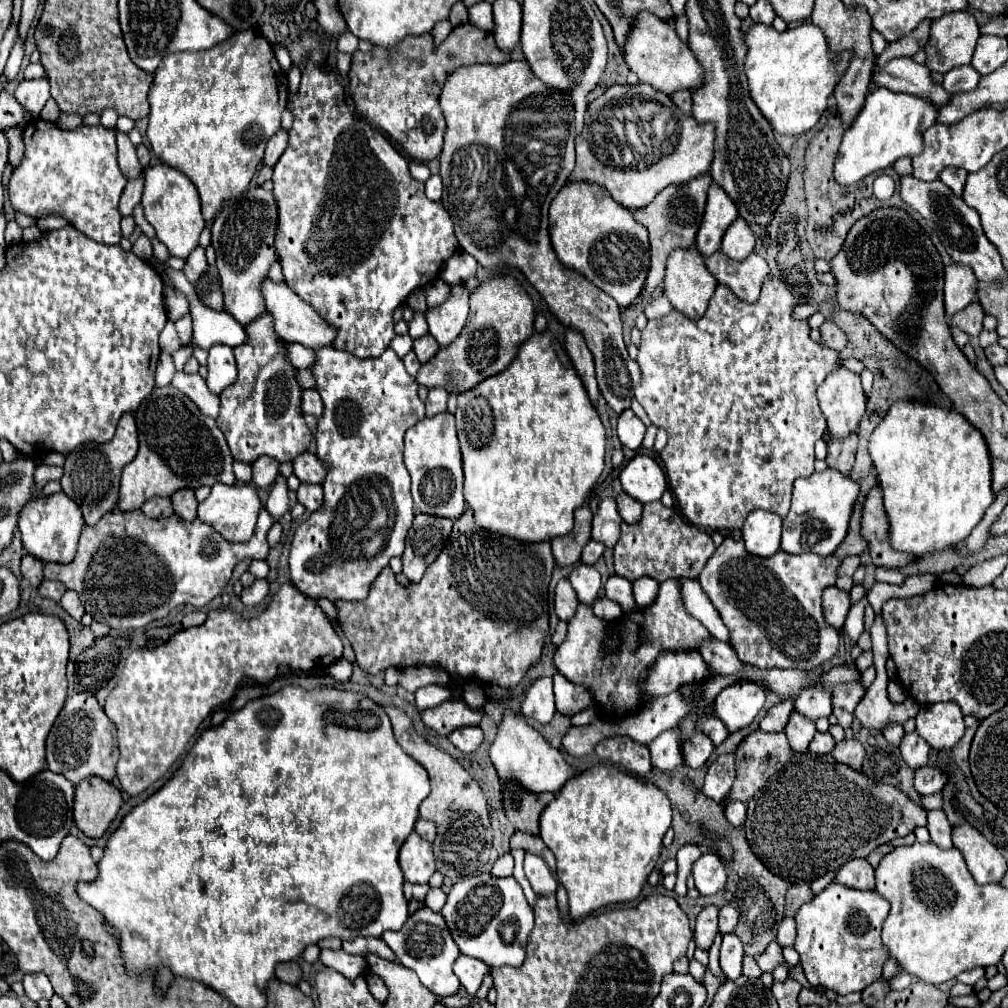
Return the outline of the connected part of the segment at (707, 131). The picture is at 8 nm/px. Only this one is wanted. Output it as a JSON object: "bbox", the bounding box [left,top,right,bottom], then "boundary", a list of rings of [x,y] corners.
{"bbox":[573,85,713,209],"boundary":[[[611,85],[601,97],[597,97],[593,103],[589,103],[587,111],[585,111],[585,127],[583,131],[575,137],[575,149],[577,149],[577,163],[573,169],[573,181],[585,181],[585,183],[595,183],[603,189],[607,189],[607,193],[611,193],[611,197],[623,205],[625,209],[641,209],[645,207],[661,189],[665,189],[667,185],[679,185],[679,183],[687,183],[693,177],[707,173],[713,161],[713,125],[697,125],[693,121],[691,115],[683,113],[681,109],[677,109],[671,99],[667,95],[655,95],[657,97],[657,105],[649,103],[655,107],[655,113],[661,113],[661,117],[669,119],[663,121],[659,127],[653,127],[653,119],[651,121],[641,121],[635,115],[635,109],[631,107],[631,101],[635,97],[645,97],[641,87],[631,87],[631,85]]]}

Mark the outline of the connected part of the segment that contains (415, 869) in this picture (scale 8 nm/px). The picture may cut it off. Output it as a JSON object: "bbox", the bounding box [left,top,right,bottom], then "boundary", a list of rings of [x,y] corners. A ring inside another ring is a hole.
{"bbox":[399,833,435,883],"boundary":[[[411,833],[399,851],[399,867],[409,883],[427,883],[435,873],[431,843],[421,841],[417,833]]]}

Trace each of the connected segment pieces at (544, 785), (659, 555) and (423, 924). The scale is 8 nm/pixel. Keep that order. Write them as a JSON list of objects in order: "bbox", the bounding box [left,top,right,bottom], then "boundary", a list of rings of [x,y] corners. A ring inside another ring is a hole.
[{"bbox":[489,713,579,793],"boundary":[[[507,713],[503,723],[499,725],[499,731],[497,731],[497,737],[491,745],[489,755],[491,755],[491,761],[497,769],[501,783],[507,779],[515,779],[525,789],[531,789],[533,793],[543,793],[543,791],[557,793],[565,781],[579,775],[579,771],[573,769],[563,759],[563,755],[541,737],[539,731],[535,731],[531,725],[527,725],[525,721],[521,721],[519,717],[515,717],[511,713]]]},{"bbox":[615,501,715,581],"boundary":[[[653,501],[643,507],[643,517],[639,523],[623,523],[621,539],[615,545],[615,571],[625,579],[639,579],[643,575],[665,581],[671,577],[699,577],[707,557],[715,553],[711,533],[695,529],[687,523],[675,509],[667,509],[661,501]]]},{"bbox":[381,907,459,997],"boundary":[[[423,907],[419,911],[415,911],[405,925],[399,931],[387,931],[381,937],[395,953],[397,961],[401,965],[407,965],[409,969],[413,969],[419,977],[419,981],[437,997],[447,997],[447,995],[455,995],[459,989],[459,979],[453,973],[453,963],[459,957],[459,949],[443,921],[443,917],[439,913],[433,913],[431,909]]]}]

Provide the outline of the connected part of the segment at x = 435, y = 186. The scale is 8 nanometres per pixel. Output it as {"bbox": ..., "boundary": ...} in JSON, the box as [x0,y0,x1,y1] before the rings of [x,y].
{"bbox":[425,175,443,201],"boundary":[[[431,175],[431,179],[425,183],[425,193],[427,193],[427,197],[433,199],[433,201],[441,199],[441,189],[443,189],[441,177],[439,177],[439,175]]]}

